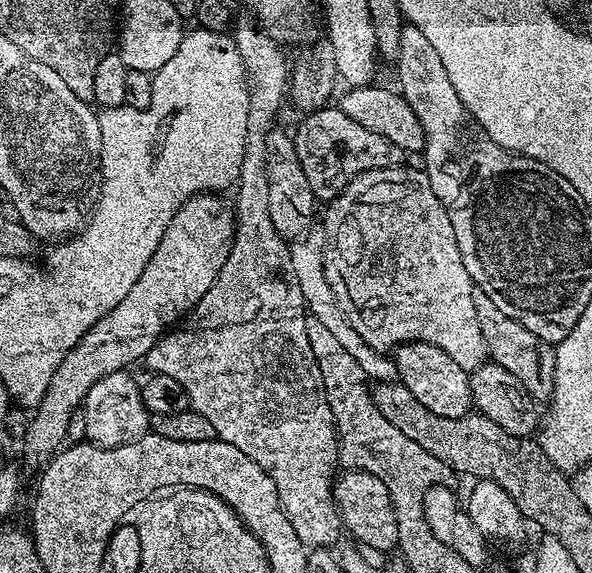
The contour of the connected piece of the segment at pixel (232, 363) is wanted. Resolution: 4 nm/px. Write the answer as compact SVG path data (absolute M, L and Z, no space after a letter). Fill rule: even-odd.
M251 19L244 20L235 25L234 39L236 49L240 55L240 61L244 64L244 71L248 77L248 117L246 118L246 130L242 134L242 155L238 160L238 183L235 185L236 204L234 203L234 215L236 217L236 233L232 239L232 249L218 274L214 278L214 286L206 290L206 294L196 304L196 307L184 317L179 326L165 331L164 335L157 340L156 345L145 354L142 364L149 368L148 372L158 375L170 375L178 382L179 386L188 395L190 408L204 414L216 432L224 432L224 440L230 442L230 446L238 446L246 458L254 458L270 478L274 478L274 486L278 490L278 498L282 502L282 510L286 518L290 518L290 526L294 526L294 531L298 533L298 538L309 548L327 548L335 545L335 540L342 536L342 525L340 515L336 509L336 499L332 497L332 486L334 477L338 472L338 461L340 458L340 446L336 435L336 419L332 416L330 402L326 398L324 383L318 382L318 374L322 370L314 368L315 358L300 358L300 323L303 322L306 309L302 290L298 290L298 278L294 275L294 265L290 262L290 244L285 237L274 230L274 222L270 222L270 194L268 193L268 183L266 182L266 134L274 127L276 115L280 112L280 103L286 100L286 89L289 82L290 60L284 57L281 45L272 36L269 36L263 28L257 26Z

